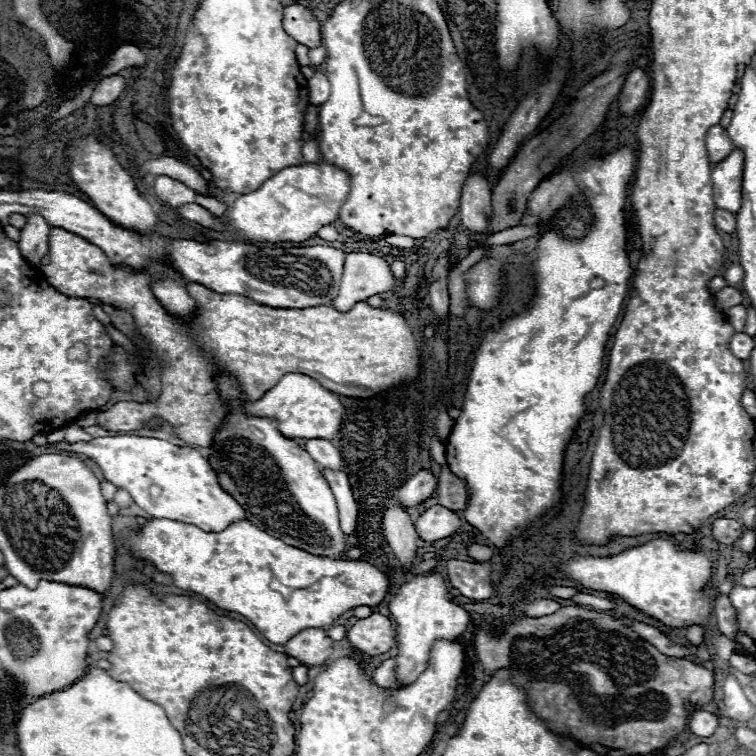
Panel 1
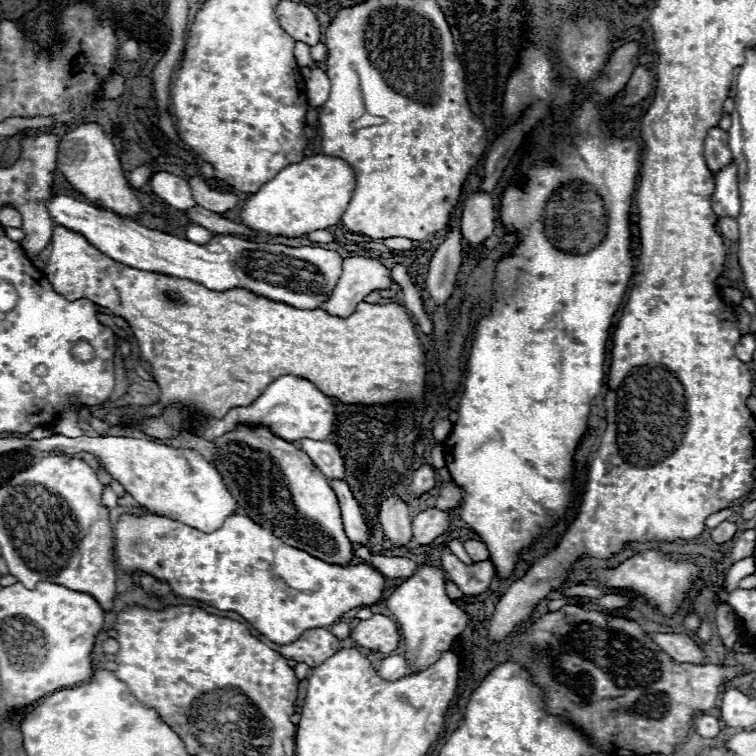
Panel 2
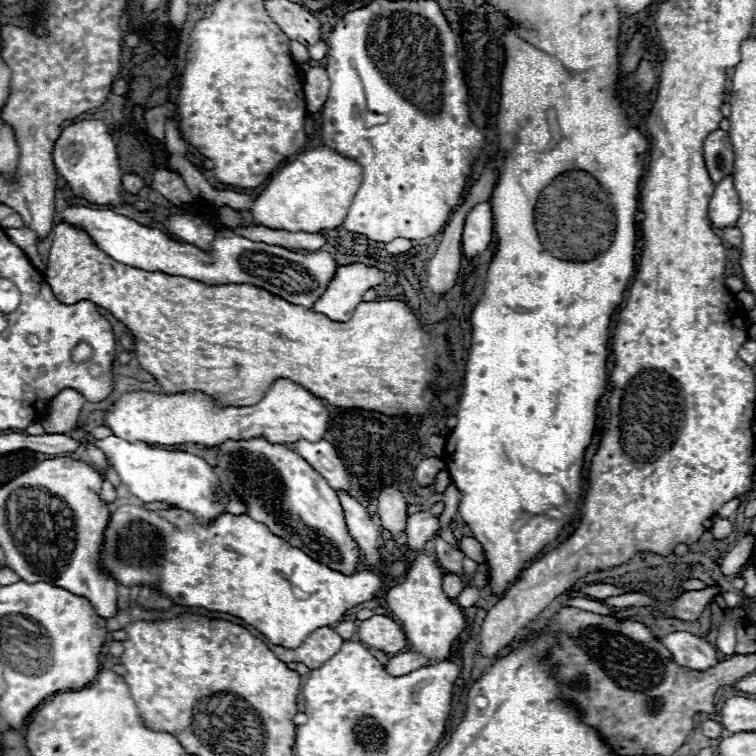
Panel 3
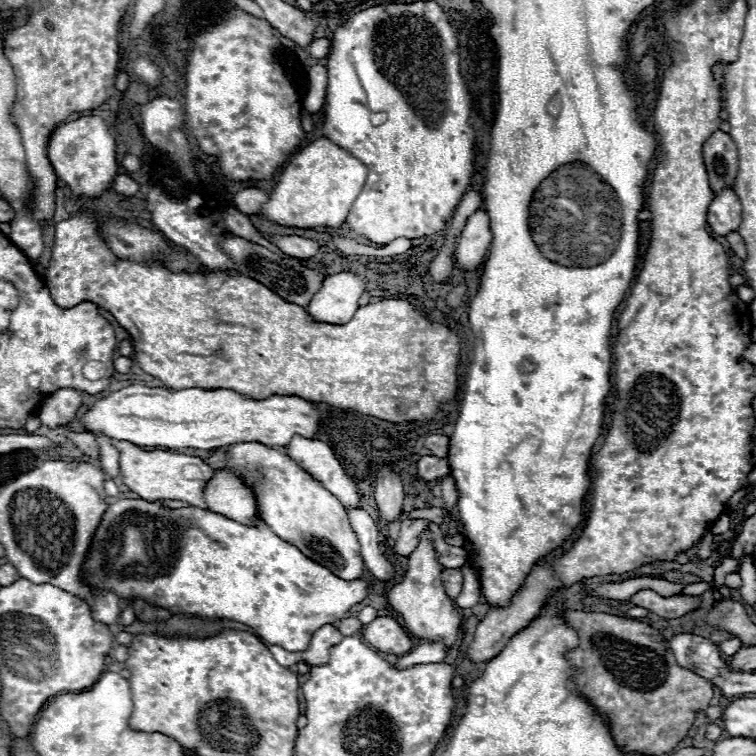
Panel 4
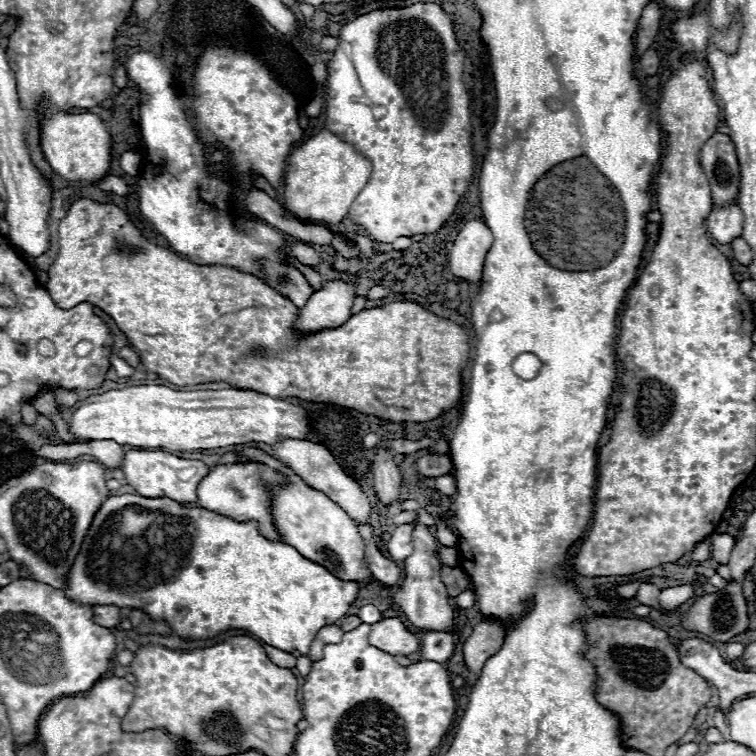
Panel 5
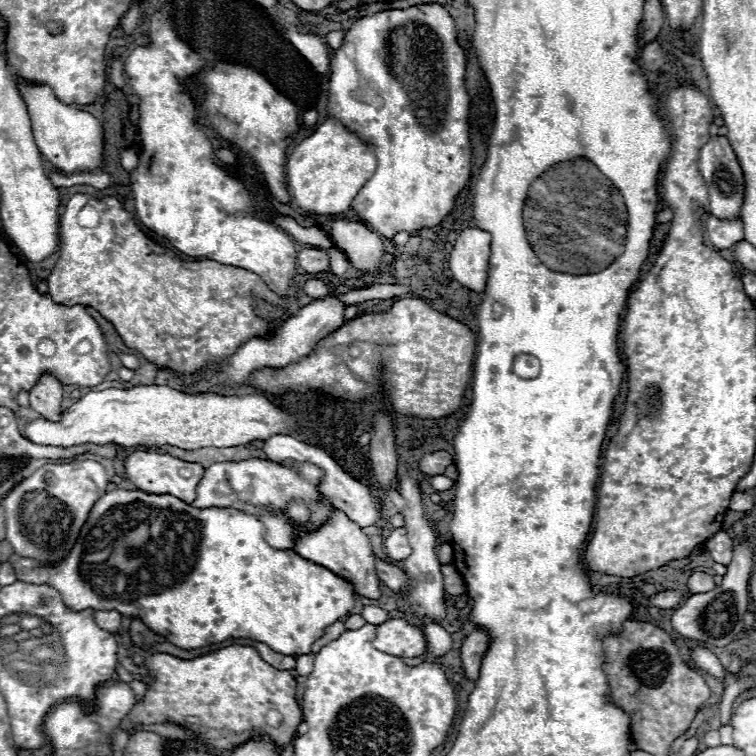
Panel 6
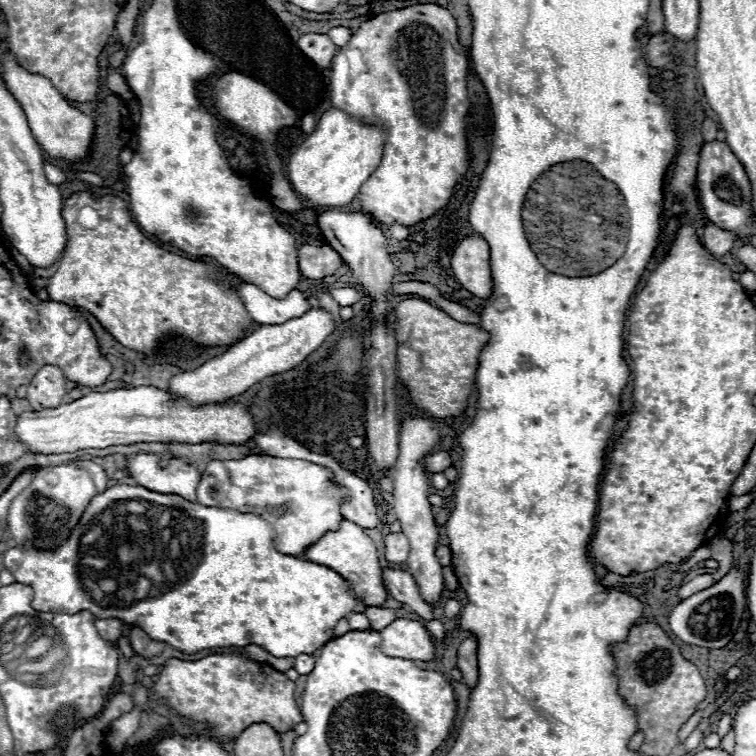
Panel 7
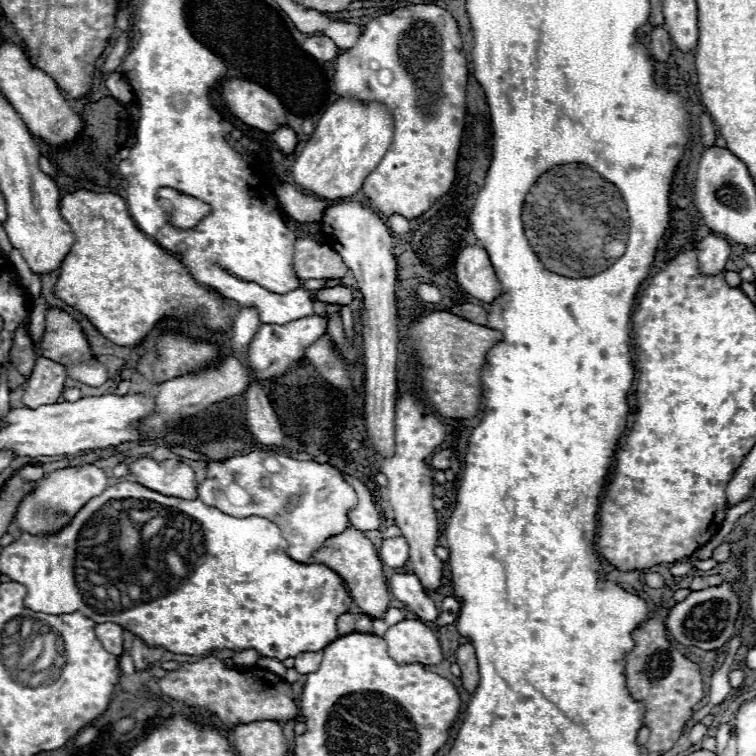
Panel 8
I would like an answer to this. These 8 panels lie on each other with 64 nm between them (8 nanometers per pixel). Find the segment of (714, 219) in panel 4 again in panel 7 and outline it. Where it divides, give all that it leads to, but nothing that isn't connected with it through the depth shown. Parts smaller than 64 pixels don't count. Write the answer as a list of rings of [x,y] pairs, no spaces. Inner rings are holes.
[[[710,224],[710,226],[704,230],[704,234],[702,234],[702,246],[704,246],[704,250],[706,250],[712,258],[716,258],[716,260],[720,260],[724,254],[728,254],[728,252],[732,250],[734,240],[736,240],[736,236],[734,236],[732,232],[720,230],[720,228],[714,226],[714,224]]]

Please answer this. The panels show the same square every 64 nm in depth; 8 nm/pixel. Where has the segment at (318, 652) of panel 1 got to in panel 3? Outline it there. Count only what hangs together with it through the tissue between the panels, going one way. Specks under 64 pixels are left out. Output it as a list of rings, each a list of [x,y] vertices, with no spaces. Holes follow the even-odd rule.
[[[324,626],[324,628],[314,630],[300,648],[288,650],[282,646],[272,646],[272,652],[284,664],[302,662],[310,670],[314,670],[316,666],[322,666],[324,662],[328,662],[328,658],[332,658],[332,654],[336,654],[340,646],[342,646],[342,638],[338,636],[338,632],[332,630],[330,626]]]

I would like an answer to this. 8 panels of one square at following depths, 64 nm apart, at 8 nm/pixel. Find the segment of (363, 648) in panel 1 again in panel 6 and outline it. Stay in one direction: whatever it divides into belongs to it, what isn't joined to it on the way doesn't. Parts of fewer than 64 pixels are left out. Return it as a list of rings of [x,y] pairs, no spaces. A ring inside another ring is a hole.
[[[392,618],[378,626],[376,630],[378,634],[372,644],[380,652],[400,658],[418,658],[428,652],[424,632],[404,618]]]

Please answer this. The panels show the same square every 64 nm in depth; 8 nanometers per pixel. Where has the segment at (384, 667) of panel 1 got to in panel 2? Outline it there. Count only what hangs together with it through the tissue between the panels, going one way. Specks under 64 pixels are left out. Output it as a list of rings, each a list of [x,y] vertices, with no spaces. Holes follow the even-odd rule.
[[[398,654],[398,656],[390,656],[390,658],[382,660],[378,672],[380,672],[380,676],[386,678],[386,680],[398,680],[398,678],[410,674],[410,668],[408,668],[406,658],[404,658],[402,654]]]

